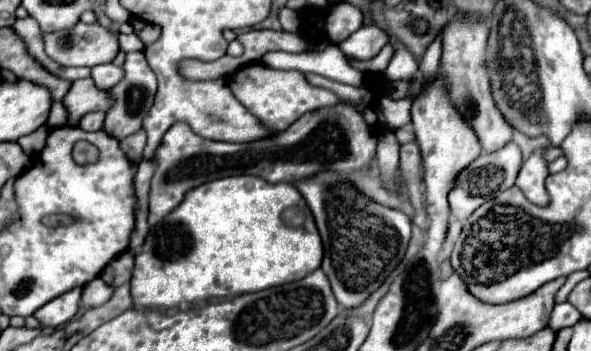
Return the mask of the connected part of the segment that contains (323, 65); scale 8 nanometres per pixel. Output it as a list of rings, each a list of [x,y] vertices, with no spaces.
[[[329,44],[325,50],[299,52],[299,54],[271,52],[271,54],[265,54],[261,62],[271,68],[291,68],[299,72],[315,72],[315,74],[321,74],[325,78],[331,78],[343,84],[365,86],[365,76],[361,76],[359,70],[347,64],[347,58],[339,50],[337,44]]]

